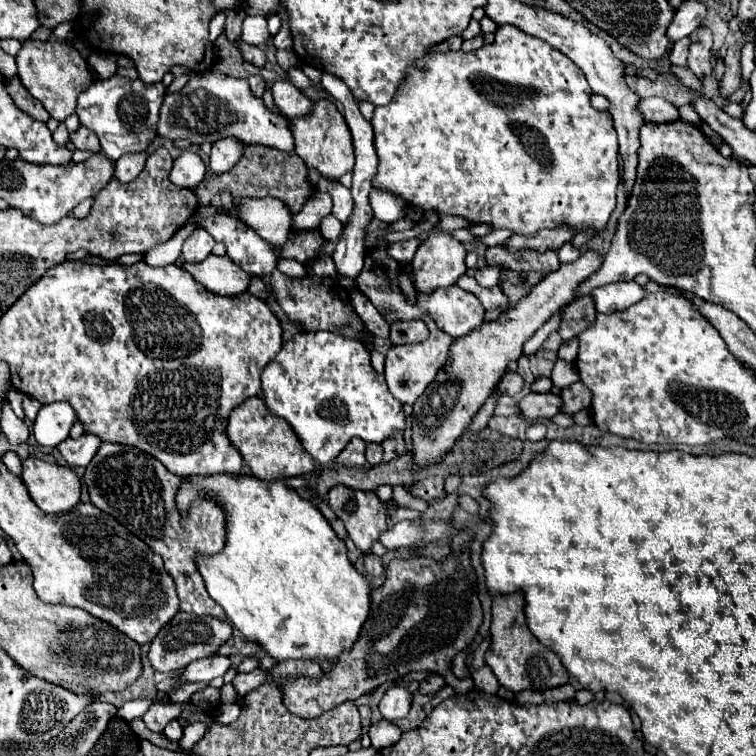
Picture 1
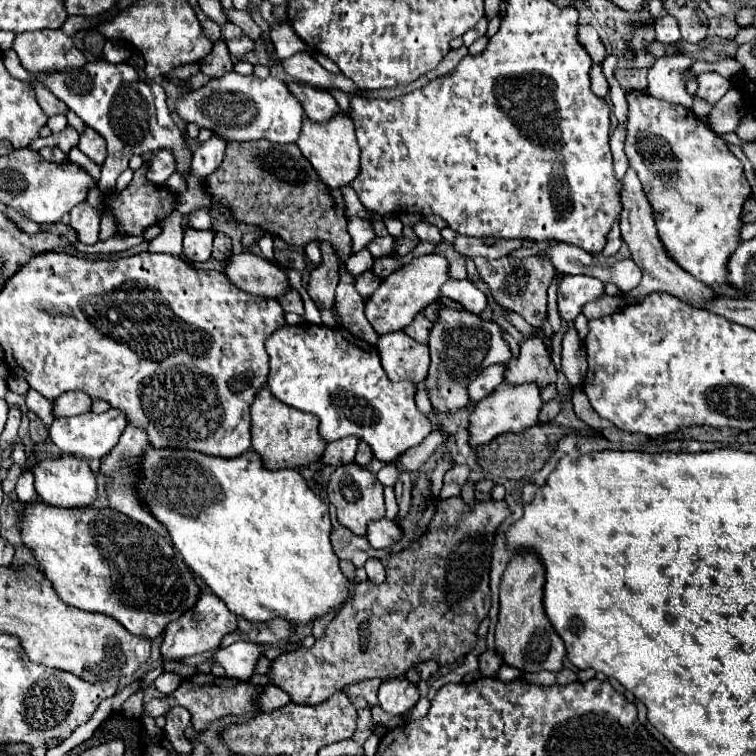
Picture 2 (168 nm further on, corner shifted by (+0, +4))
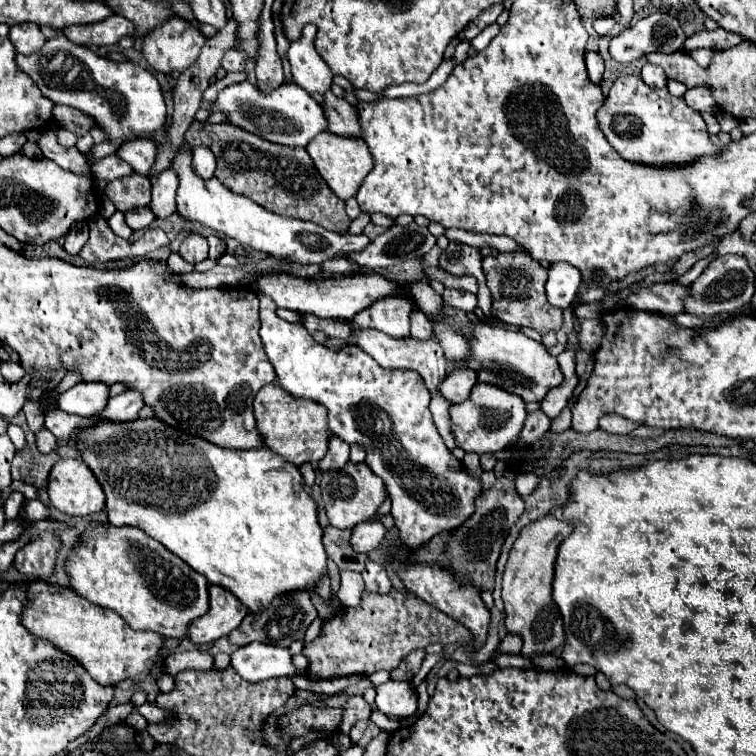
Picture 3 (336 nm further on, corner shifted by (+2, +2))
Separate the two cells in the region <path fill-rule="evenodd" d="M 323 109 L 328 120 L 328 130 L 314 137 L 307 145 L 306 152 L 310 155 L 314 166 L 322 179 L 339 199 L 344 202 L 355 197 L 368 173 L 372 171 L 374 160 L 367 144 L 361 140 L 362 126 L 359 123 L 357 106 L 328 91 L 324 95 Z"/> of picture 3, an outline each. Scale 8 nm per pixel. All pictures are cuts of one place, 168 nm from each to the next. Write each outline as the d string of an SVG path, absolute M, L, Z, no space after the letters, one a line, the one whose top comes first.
M328 91L324 95L323 109L328 120L328 130L339 137L361 139L362 126L359 123L357 106Z
M329 131L318 134L305 148L322 179L344 202L357 195L365 177L372 171L374 165L369 147L363 140L339 137Z

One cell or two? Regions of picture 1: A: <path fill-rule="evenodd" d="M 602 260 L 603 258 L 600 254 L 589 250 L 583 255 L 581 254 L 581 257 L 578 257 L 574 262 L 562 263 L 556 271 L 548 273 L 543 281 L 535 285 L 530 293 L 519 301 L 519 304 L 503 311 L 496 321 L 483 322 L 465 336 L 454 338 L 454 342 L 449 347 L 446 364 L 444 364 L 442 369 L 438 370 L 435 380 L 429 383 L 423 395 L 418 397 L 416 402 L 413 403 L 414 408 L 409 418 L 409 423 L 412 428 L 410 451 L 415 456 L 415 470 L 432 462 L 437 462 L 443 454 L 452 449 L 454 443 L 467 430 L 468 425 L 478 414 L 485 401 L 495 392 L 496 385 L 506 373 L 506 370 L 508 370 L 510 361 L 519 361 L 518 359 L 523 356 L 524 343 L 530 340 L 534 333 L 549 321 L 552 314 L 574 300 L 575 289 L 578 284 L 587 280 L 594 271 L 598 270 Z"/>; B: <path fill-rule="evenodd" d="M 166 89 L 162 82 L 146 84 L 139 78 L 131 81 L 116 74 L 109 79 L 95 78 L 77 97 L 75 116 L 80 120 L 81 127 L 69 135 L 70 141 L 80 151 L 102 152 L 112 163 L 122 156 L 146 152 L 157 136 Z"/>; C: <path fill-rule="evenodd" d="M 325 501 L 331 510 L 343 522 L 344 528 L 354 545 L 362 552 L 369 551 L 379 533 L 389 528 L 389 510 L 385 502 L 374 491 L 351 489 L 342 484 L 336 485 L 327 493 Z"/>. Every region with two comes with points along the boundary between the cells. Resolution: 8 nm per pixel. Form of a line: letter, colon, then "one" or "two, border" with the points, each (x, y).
A: one
B: two, border (81, 126), (89, 128), (95, 134), (101, 151)
C: one

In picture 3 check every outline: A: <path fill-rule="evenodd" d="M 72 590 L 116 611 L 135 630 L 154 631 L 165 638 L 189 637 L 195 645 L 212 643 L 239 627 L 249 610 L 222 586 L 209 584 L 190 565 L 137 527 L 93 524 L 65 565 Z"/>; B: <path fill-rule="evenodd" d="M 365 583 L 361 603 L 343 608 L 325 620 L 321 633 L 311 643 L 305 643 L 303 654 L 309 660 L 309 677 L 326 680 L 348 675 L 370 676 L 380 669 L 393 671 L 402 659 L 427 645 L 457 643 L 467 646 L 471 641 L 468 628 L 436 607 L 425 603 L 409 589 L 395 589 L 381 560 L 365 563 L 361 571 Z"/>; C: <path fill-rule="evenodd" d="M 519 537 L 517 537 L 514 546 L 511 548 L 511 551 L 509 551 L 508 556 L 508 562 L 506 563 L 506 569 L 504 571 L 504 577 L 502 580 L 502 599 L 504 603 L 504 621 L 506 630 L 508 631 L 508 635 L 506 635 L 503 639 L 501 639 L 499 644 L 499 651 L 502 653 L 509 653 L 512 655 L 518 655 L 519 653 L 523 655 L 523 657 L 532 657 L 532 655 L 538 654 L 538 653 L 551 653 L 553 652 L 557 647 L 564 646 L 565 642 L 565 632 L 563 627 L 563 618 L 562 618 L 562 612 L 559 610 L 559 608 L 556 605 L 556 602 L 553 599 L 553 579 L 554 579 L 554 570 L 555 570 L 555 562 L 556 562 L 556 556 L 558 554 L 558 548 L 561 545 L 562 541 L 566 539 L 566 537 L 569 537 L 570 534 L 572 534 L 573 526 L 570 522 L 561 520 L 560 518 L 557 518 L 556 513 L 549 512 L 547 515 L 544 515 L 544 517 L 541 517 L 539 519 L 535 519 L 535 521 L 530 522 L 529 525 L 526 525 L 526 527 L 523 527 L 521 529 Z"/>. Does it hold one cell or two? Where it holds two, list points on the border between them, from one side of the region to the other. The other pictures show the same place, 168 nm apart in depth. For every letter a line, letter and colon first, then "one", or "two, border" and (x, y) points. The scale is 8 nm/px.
A: two, border (209, 584), (208, 610), (188, 627), (187, 636)
B: two, border (392, 587), (385, 593), (365, 591)
C: two, border (508, 632), (514, 632), (521, 636), (521, 653)

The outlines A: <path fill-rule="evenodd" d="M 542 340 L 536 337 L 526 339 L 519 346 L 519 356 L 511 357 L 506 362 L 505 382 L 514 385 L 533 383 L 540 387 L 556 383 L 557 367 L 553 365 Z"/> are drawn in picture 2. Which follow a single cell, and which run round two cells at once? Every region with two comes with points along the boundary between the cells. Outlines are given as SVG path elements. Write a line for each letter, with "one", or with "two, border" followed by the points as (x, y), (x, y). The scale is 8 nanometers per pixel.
A: one

